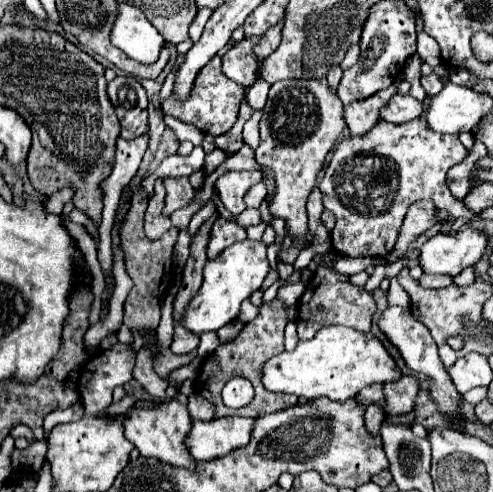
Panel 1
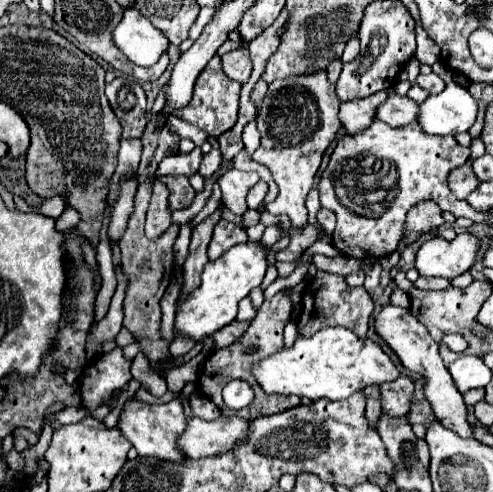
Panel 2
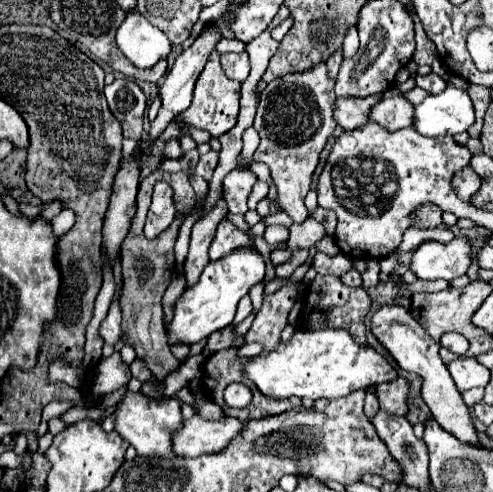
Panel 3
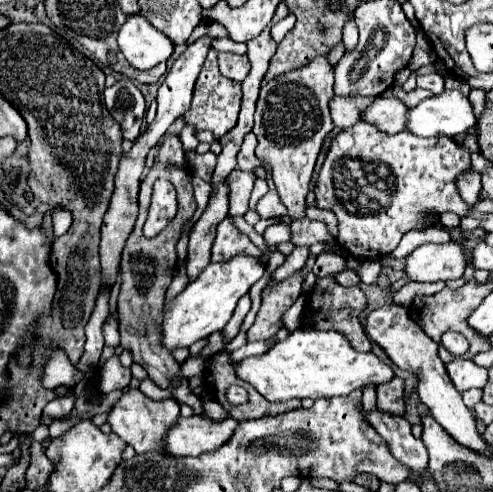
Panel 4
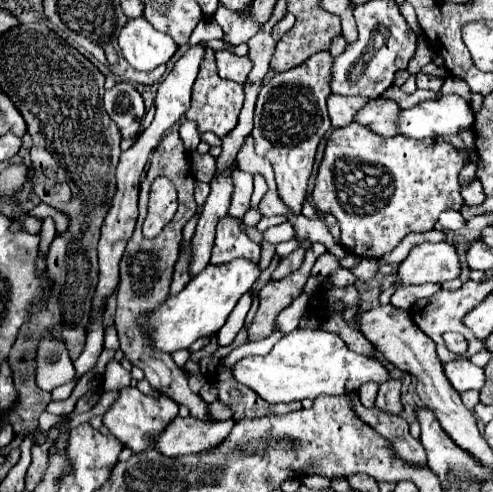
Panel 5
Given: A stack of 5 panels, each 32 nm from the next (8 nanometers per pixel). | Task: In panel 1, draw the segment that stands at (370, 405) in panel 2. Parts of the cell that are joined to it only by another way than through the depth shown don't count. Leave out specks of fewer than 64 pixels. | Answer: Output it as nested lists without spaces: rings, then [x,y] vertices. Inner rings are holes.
[[[368,408],[366,410],[366,428],[370,434],[380,434],[384,420],[386,420],[386,414],[380,408]]]

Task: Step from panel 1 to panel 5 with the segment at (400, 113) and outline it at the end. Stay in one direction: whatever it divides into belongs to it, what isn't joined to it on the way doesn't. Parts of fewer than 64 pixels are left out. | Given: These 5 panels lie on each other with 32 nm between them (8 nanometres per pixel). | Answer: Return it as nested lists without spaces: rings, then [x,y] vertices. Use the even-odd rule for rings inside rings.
[[[376,98],[370,100],[368,106],[364,106],[356,114],[356,122],[372,128],[374,132],[380,132],[380,136],[394,136],[398,130],[398,118],[402,108],[394,100]]]

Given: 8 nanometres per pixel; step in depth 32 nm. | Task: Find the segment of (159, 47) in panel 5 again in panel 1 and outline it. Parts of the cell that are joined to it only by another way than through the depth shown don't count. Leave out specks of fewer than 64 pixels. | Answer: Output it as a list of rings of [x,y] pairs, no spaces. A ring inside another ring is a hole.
[[[116,2],[116,8],[118,14],[110,32],[112,44],[142,64],[156,60],[160,48],[164,46],[160,32],[156,32],[156,28],[146,20],[144,12],[130,2]]]

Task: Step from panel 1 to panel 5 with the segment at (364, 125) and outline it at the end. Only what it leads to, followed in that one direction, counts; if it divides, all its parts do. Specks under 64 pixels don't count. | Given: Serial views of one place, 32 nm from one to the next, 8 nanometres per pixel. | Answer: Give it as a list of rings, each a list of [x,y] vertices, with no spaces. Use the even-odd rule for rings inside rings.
[[[332,94],[328,98],[328,114],[330,114],[330,120],[332,120],[332,126],[334,128],[342,128],[342,126],[348,126],[354,122],[354,116],[360,108],[364,108],[370,100],[368,98],[362,98],[362,96],[350,96],[350,98],[344,98],[344,96],[336,96]]]

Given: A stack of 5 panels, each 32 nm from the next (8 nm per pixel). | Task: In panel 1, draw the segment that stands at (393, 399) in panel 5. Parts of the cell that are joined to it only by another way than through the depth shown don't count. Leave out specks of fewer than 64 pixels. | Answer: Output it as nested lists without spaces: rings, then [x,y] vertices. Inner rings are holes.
[[[402,376],[396,382],[384,384],[384,394],[388,396],[388,408],[386,414],[406,414],[414,410],[416,398],[418,398],[420,386],[416,376]]]

